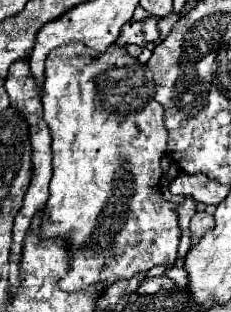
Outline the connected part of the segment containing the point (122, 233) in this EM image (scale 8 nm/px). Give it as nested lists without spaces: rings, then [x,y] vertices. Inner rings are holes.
[[[65,44],[61,48],[55,48],[51,56],[45,62],[45,84],[43,84],[43,108],[45,108],[45,122],[49,124],[49,132],[53,138],[53,178],[49,186],[49,200],[43,210],[43,224],[41,224],[41,236],[63,236],[71,242],[71,272],[67,278],[61,280],[61,288],[67,292],[83,290],[95,282],[113,284],[123,278],[131,278],[137,272],[147,272],[153,266],[171,266],[177,258],[177,246],[181,238],[181,230],[177,224],[177,212],[175,204],[163,200],[163,192],[159,186],[161,180],[161,158],[167,150],[167,130],[163,126],[163,106],[155,100],[155,82],[153,74],[145,64],[141,64],[137,58],[131,58],[125,48],[111,46],[107,52],[97,54],[83,44]]]

